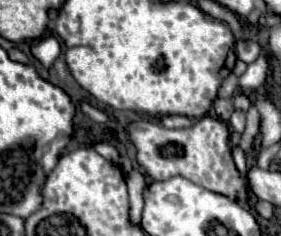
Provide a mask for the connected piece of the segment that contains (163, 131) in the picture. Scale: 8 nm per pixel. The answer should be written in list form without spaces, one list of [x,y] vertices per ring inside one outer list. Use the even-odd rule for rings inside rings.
[[[203,117],[189,129],[167,129],[151,121],[135,121],[127,127],[129,139],[137,149],[137,163],[155,181],[181,175],[209,191],[229,199],[247,201],[247,181],[239,177],[229,147],[229,127],[217,117]]]

